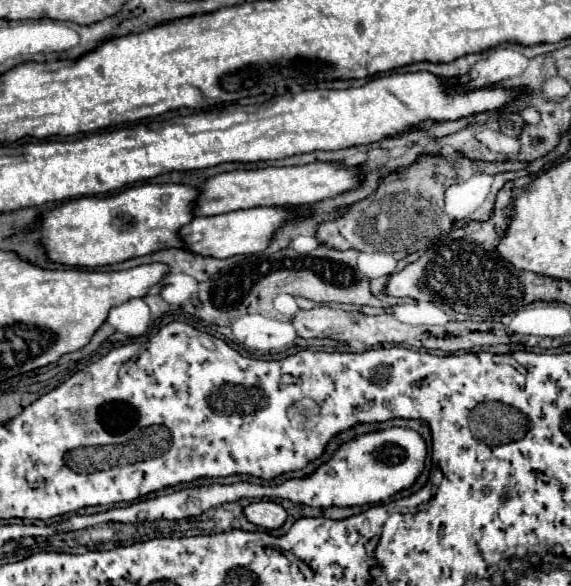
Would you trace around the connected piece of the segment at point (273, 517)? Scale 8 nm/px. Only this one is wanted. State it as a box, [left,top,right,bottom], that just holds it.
[244,500,286,530]

